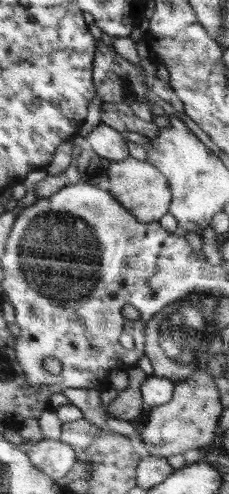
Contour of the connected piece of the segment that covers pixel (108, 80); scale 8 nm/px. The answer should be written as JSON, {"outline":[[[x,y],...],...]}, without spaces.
{"outline":[[[102,40],[96,44],[92,67],[96,95],[104,103],[126,103],[128,100],[145,102],[152,106],[152,116],[165,115],[162,107],[148,101],[146,97],[146,90],[150,87],[143,81],[146,78],[144,71],[136,69]]]}

